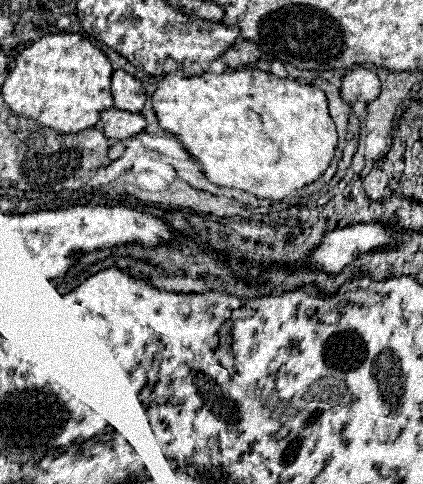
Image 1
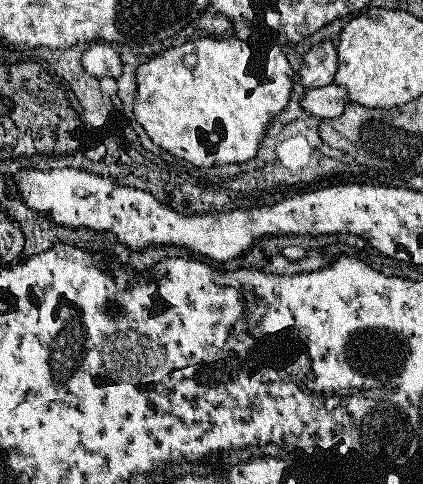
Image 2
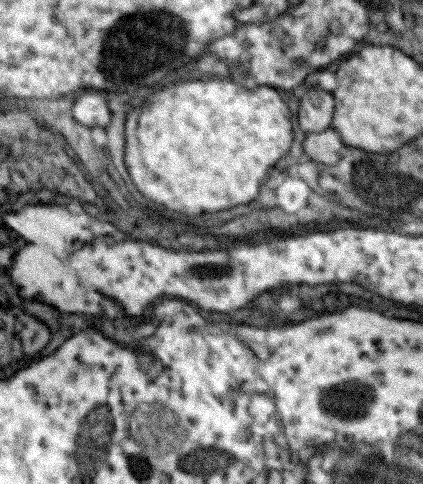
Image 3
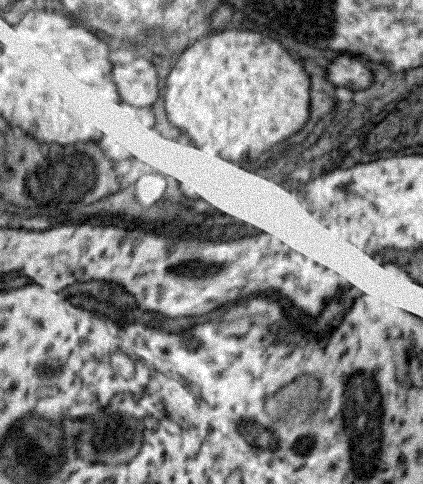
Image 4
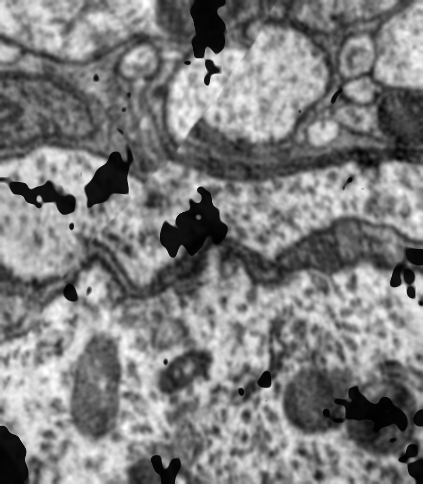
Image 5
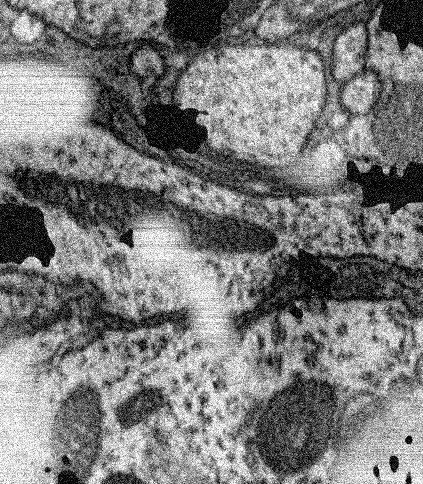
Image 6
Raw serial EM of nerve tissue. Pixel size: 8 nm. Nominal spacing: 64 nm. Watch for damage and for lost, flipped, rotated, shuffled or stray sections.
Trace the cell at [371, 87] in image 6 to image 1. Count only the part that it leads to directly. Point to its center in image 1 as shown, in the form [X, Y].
[118, 125]

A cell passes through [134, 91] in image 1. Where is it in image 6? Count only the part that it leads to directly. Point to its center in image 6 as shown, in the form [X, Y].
[349, 51]

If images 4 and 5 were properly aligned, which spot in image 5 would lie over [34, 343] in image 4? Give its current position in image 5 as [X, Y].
[395, 320]

